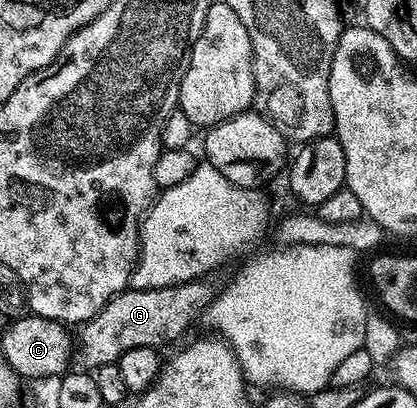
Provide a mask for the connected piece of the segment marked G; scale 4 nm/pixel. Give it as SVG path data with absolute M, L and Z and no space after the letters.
M210 280L186 281L173 287L156 289L132 289L130 287L117 294L93 319L78 326L73 341L73 365L79 371L94 371L114 365L125 351L133 347L159 349L170 341L175 341L203 312L213 305Z

